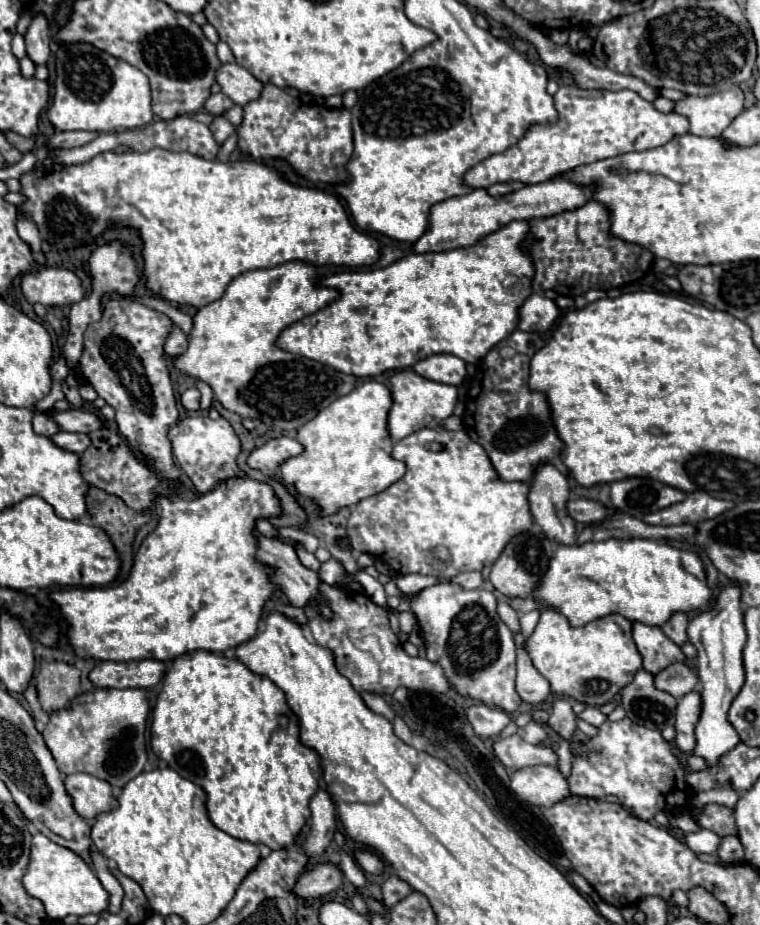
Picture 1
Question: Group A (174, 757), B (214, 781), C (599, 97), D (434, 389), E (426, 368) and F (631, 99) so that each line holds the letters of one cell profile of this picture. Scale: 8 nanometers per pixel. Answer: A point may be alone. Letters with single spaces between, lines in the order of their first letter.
A B
C F
D
E

